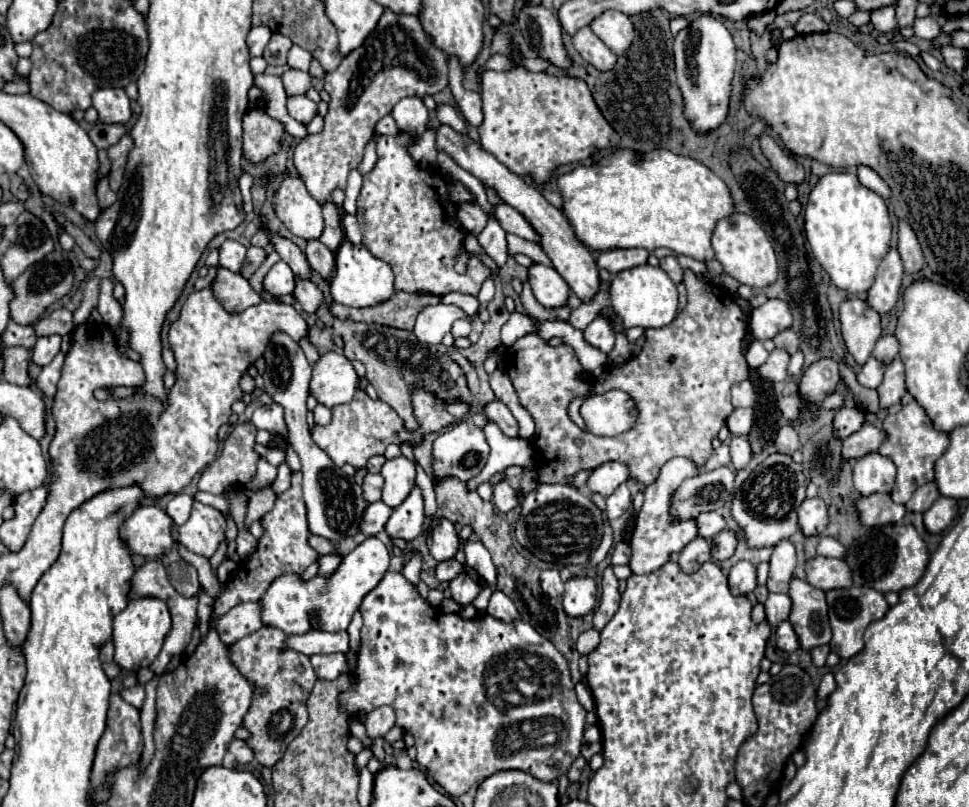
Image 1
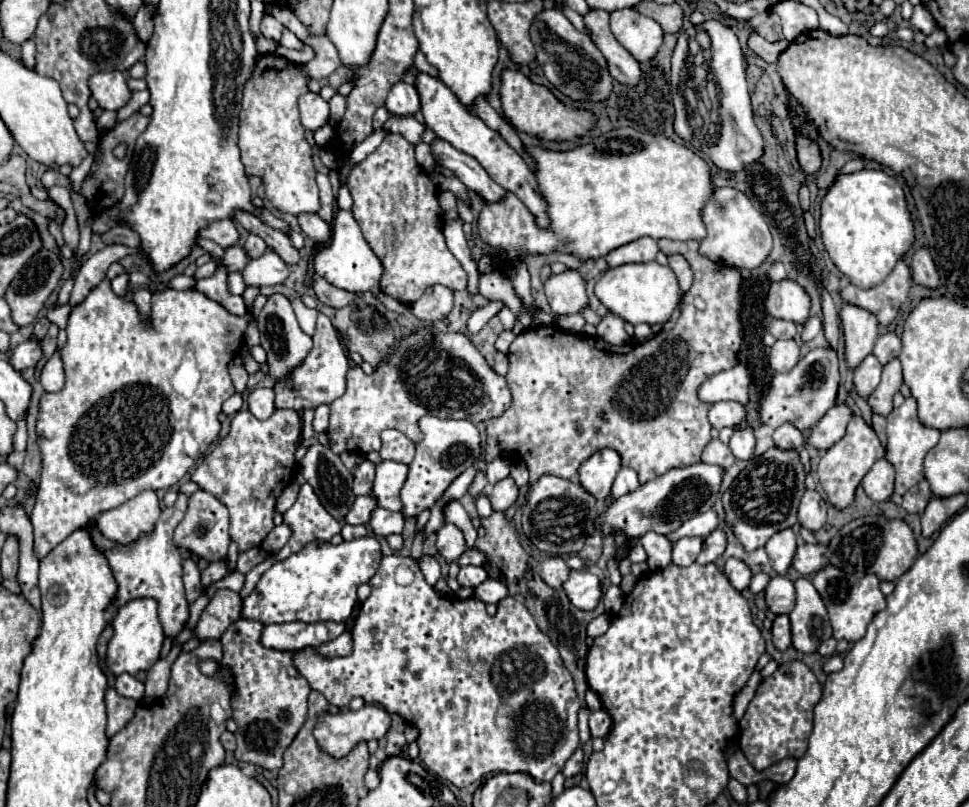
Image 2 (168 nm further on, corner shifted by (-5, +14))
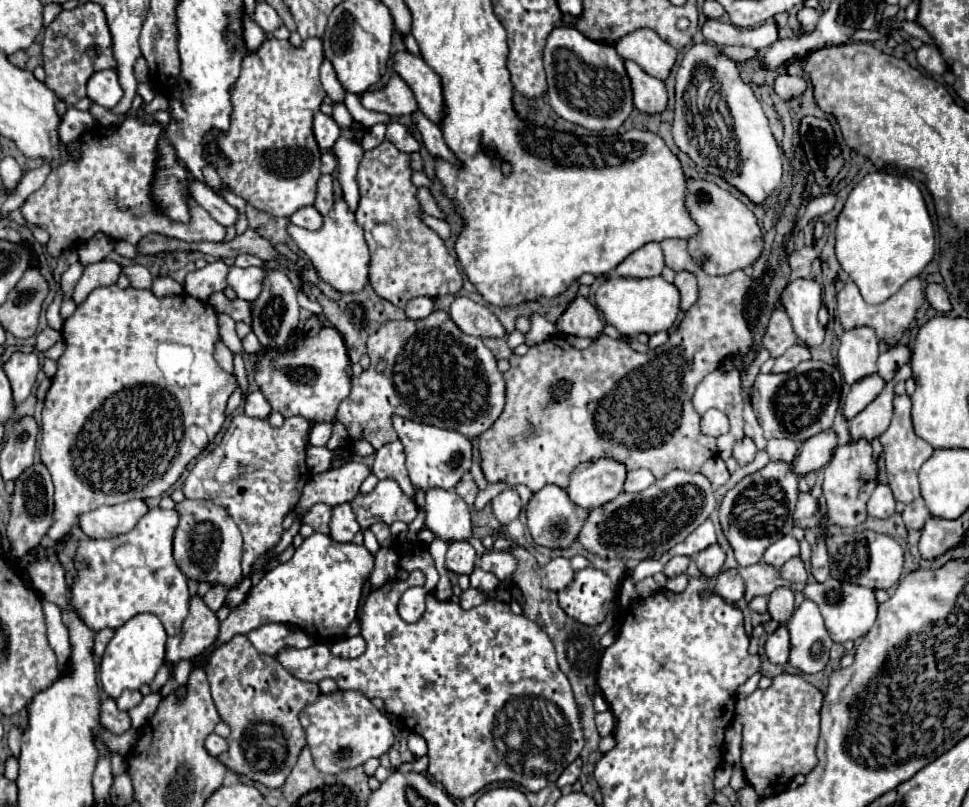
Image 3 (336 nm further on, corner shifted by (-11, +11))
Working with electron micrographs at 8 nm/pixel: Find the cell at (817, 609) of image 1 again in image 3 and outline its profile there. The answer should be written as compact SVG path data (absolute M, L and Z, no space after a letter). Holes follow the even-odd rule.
M804 599L788 621L790 659L788 663L802 673L820 673L828 663L832 639L824 627L818 607Z

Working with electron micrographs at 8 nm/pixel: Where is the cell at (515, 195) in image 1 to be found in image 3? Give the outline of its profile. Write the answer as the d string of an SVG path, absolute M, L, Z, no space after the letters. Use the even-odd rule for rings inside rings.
M398 51L394 55L394 71L408 83L412 89L418 109L434 123L440 123L444 117L444 101L442 101L442 83L440 77L410 51Z

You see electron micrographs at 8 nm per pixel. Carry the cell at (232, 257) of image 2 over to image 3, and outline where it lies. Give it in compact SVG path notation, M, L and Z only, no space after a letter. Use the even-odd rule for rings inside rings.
M222 261L208 263L204 269L196 269L186 275L184 291L188 291L190 297L206 301L212 293L224 291L226 273L228 273L228 267Z

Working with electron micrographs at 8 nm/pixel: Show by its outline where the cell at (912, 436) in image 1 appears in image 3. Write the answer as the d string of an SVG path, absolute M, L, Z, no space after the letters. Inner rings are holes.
M894 395L894 415L890 421L890 427L880 435L880 443L884 449L884 461L886 461L886 473L888 473L888 485L892 487L894 499L908 505L916 497L920 497L920 485L918 485L918 469L920 465L934 453L932 445L928 445L924 439L920 439L914 433L912 419L910 419L910 397Z

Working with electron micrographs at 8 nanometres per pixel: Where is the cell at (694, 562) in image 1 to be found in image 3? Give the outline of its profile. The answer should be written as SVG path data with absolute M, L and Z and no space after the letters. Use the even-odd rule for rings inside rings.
M676 555L676 557L672 557L672 559L664 565L662 573L664 573L664 577L668 577L668 579L670 579L670 577L676 577L676 575L682 575L682 573L686 573L688 563L690 563L690 557Z

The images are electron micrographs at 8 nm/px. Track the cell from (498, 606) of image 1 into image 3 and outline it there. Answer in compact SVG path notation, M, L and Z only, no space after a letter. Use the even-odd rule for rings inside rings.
M466 589L466 591L462 591L460 593L460 607L462 609L472 609L472 607L476 607L476 605L480 605L482 601L486 601L488 597L482 593L482 591L478 591L478 589Z

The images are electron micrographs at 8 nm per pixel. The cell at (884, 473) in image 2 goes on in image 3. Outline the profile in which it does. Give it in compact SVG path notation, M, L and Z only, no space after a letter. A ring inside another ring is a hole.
M876 485L874 493L868 499L868 515L876 519L890 519L894 515L896 499L888 485Z

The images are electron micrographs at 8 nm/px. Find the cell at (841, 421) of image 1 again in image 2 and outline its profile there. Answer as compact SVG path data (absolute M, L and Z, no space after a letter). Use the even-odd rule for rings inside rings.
M836 404L826 412L826 418L822 418L810 434L810 444L816 446L818 450L828 450L830 446L834 446L844 434L846 434L846 426L852 418L852 408L848 408L846 404Z

